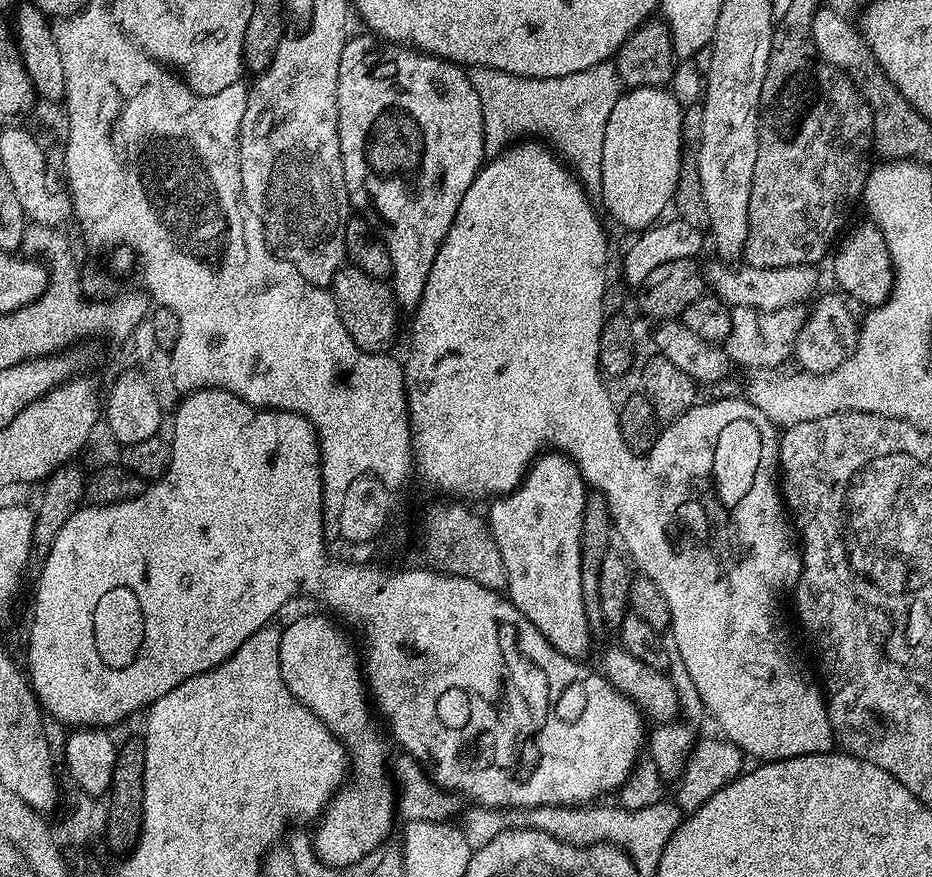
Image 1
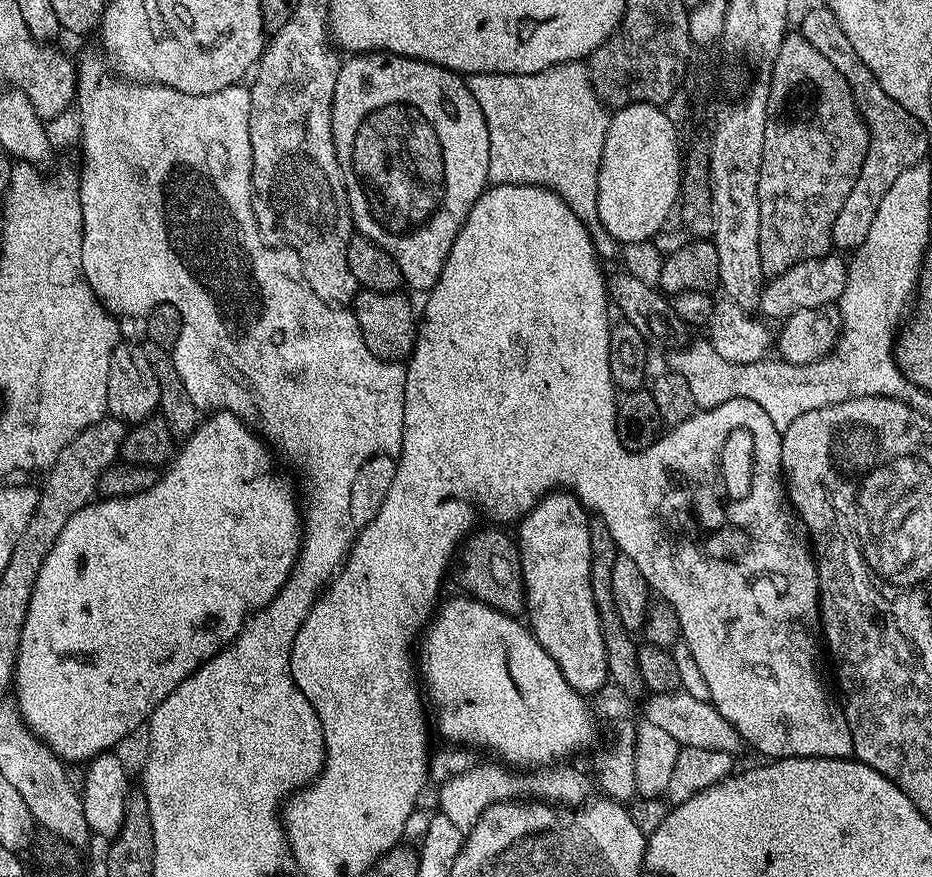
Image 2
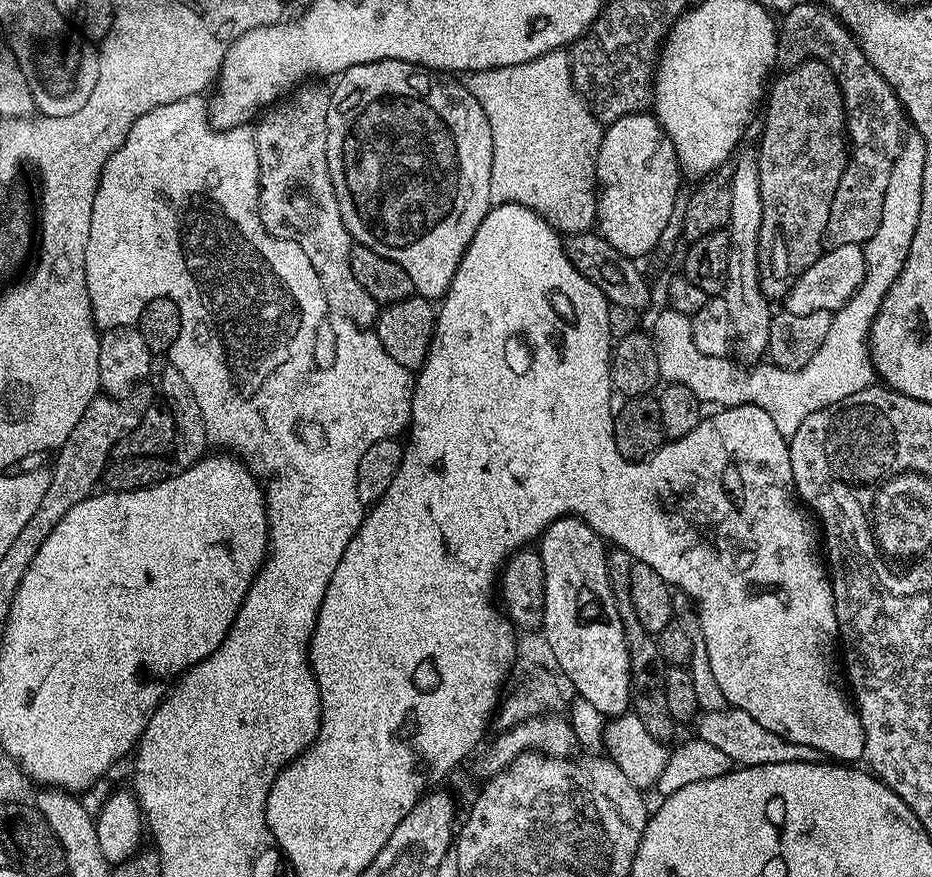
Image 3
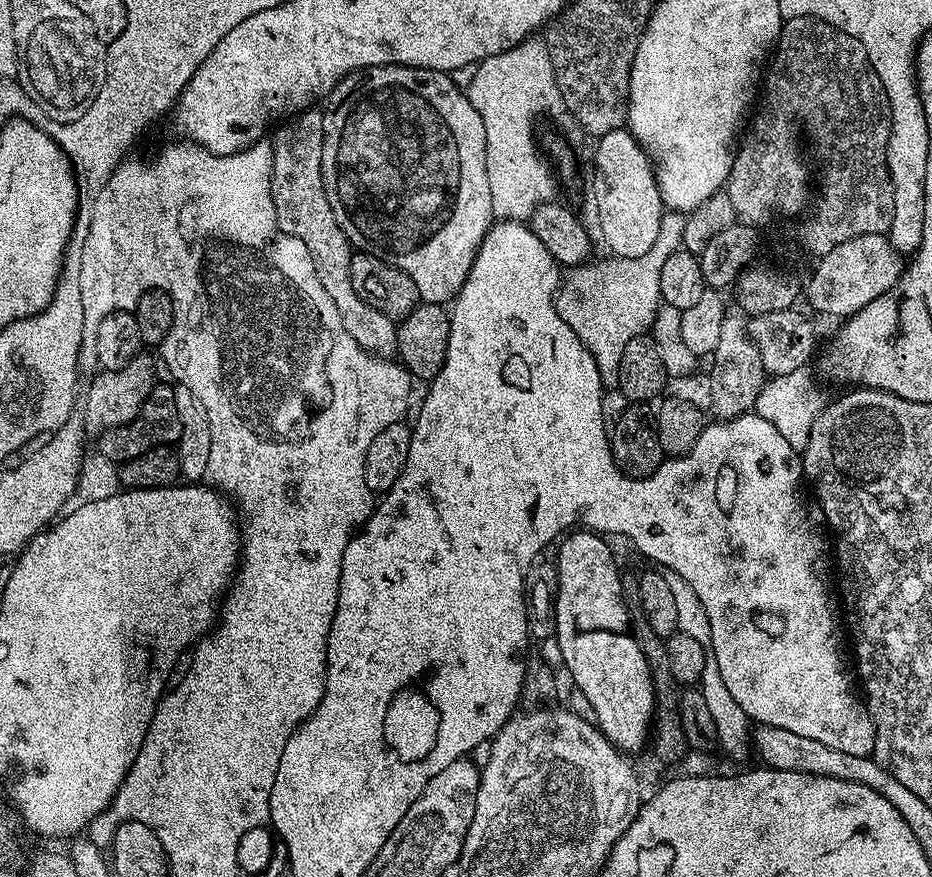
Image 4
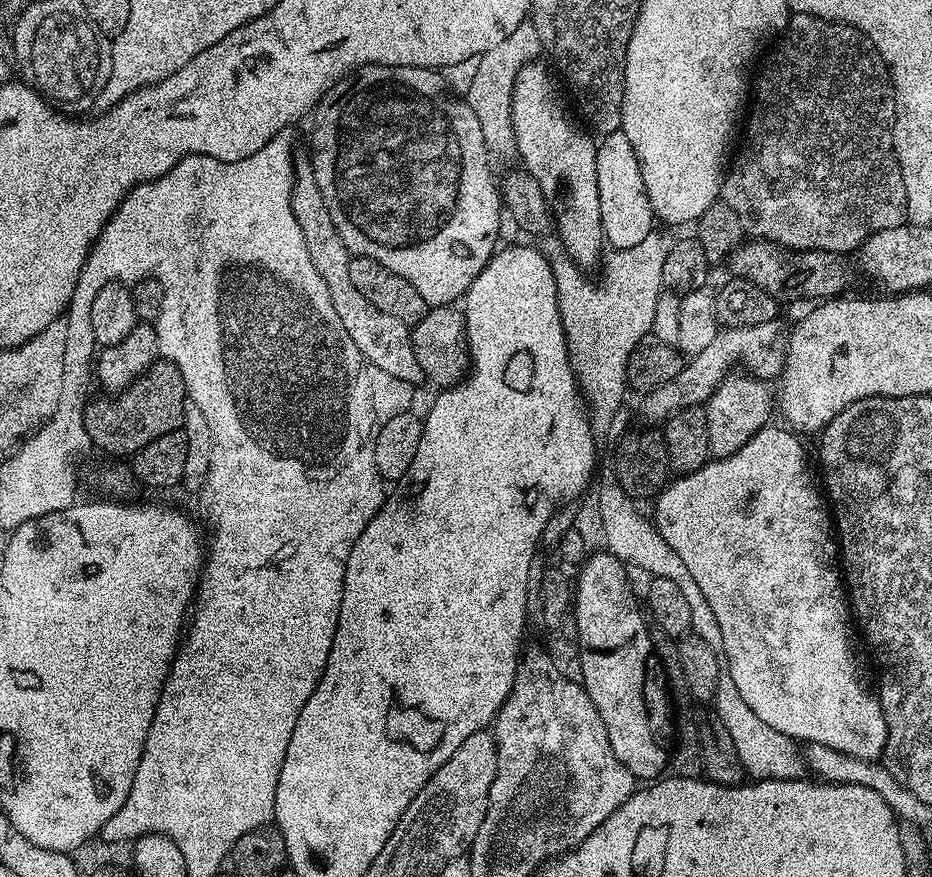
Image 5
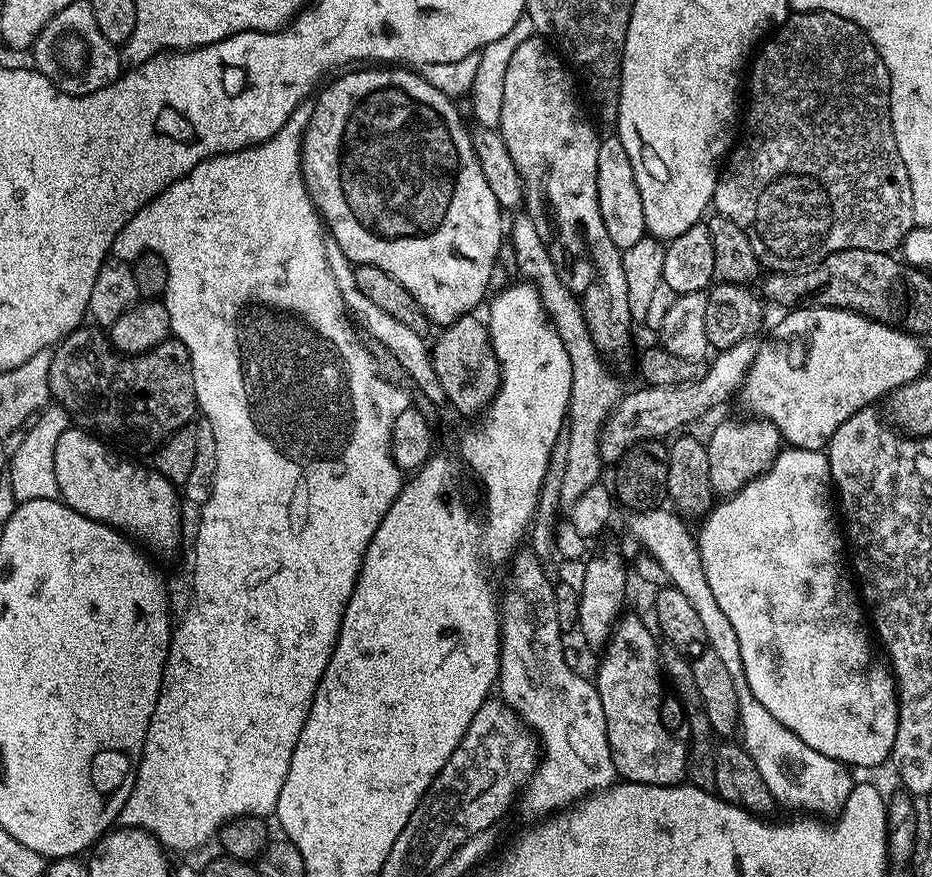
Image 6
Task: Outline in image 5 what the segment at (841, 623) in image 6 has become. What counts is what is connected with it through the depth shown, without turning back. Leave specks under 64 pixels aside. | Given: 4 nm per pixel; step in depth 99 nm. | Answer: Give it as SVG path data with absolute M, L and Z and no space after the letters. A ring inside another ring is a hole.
M763 428L733 456L709 459L708 463L698 470L677 475L671 483L661 488L655 497L654 523L666 546L670 546L670 550L674 550L678 558L682 558L686 570L690 570L690 578L694 578L694 586L702 590L702 598L710 602L710 610L714 610L718 630L722 630L722 660L730 678L734 678L734 686L738 686L738 694L742 694L742 702L746 702L746 706L750 706L750 710L754 710L754 714L758 714L758 718L762 718L766 726L774 726L774 730L786 734L793 742L821 744L842 754L850 754L854 758L879 761L886 746L886 718L880 709L877 693L873 689L871 692L864 685L864 680L856 669L856 656L852 653L852 640L848 637L850 604L846 599L846 585L842 579L841 565L838 563L838 540L834 535L834 520L826 507L821 489L818 484L816 489L816 484L808 473L808 460L804 457L803 446L800 445L801 437L795 431L784 428Z

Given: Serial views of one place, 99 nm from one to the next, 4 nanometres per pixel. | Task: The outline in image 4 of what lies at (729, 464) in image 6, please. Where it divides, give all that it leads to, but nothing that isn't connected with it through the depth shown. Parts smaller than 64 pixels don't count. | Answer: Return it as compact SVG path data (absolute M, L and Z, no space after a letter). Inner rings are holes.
M739 307L727 309L722 322L722 334L718 346L710 357L712 363L712 381L708 388L712 391L712 404L716 407L716 416L731 418L751 413L756 406L758 394L764 389L766 373L762 366L762 354L748 332L749 317Z

